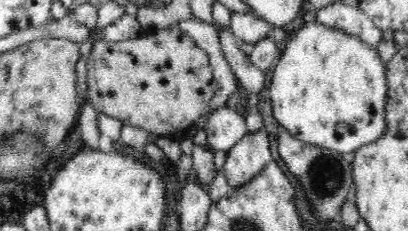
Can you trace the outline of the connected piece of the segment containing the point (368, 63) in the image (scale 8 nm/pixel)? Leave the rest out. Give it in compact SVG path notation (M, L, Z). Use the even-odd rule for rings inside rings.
M317 21L304 24L294 32L275 64L269 94L272 113L279 123L295 138L341 154L375 142L386 130L387 106L386 62L379 57L376 47L341 29L325 26Z

